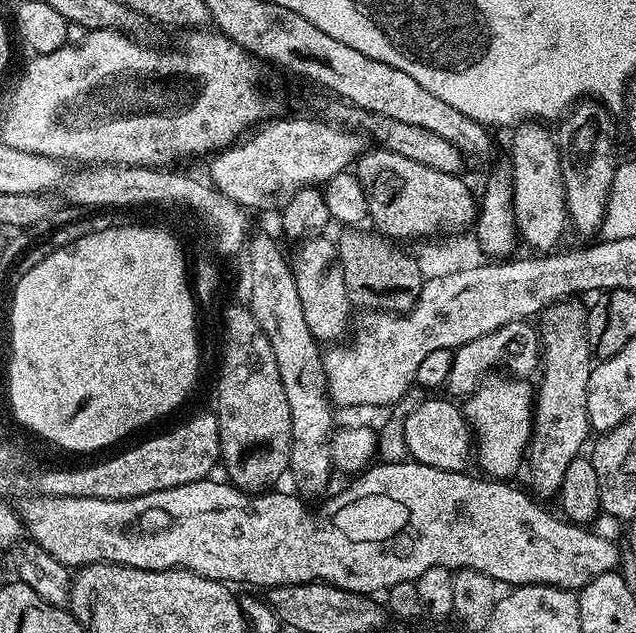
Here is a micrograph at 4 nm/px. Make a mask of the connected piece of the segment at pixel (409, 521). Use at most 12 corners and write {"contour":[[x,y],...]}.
{"contour":[[379,461],[331,493],[213,477],[23,497],[29,541],[378,596],[428,568],[577,592],[620,546],[509,481]]}

